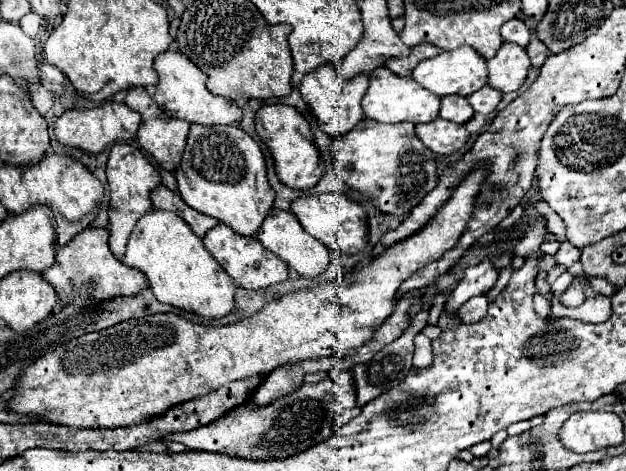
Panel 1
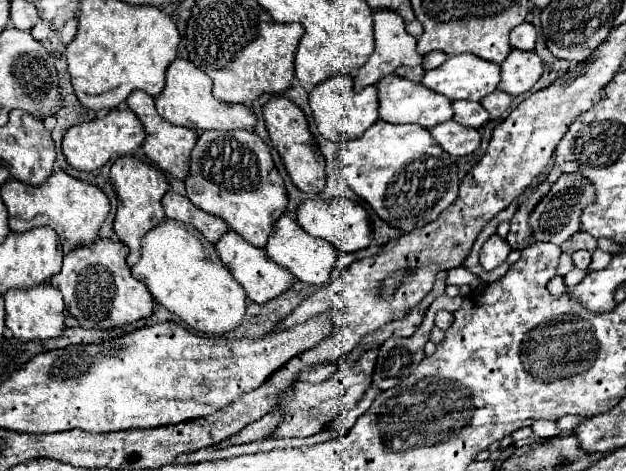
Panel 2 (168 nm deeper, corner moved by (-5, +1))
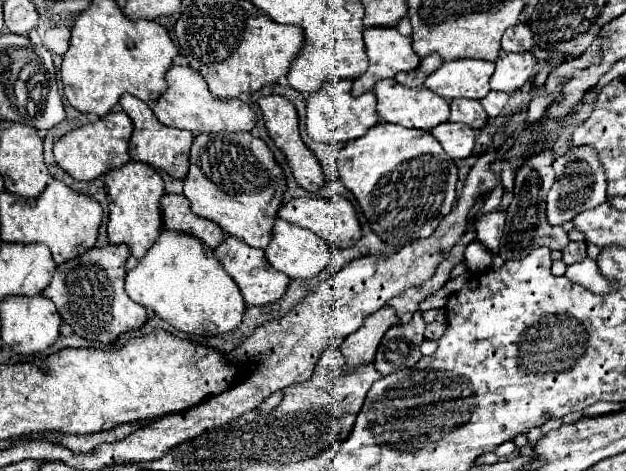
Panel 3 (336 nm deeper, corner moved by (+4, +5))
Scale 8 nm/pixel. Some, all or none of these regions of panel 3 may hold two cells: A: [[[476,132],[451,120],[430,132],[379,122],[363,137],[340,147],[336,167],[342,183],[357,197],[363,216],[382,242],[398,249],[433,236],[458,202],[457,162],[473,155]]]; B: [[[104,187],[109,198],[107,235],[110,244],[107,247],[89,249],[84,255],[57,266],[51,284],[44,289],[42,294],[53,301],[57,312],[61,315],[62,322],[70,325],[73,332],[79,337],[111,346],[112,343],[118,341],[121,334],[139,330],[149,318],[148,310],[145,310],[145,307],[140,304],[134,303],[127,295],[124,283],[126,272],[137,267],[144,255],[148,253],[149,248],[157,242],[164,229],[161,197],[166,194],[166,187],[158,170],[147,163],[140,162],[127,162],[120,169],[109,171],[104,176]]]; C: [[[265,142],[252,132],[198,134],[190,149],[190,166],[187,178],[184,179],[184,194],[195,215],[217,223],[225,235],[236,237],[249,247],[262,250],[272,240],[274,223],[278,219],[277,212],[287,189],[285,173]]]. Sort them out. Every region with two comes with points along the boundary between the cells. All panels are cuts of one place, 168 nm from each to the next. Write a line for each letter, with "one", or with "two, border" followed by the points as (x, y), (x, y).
A: two, border (429, 132), (440, 146), (457, 161)
B: two, border (110, 244), (123, 243), (128, 247), (130, 255), (124, 265), (126, 271)
C: one

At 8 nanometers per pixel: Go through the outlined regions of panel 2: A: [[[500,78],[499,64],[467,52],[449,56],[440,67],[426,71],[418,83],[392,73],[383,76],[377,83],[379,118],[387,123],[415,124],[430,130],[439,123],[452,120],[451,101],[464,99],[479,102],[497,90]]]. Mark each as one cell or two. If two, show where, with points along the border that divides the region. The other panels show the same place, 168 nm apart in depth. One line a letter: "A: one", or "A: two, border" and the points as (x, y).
A: two, border (420, 82), (431, 90), (440, 92), (450, 102)

